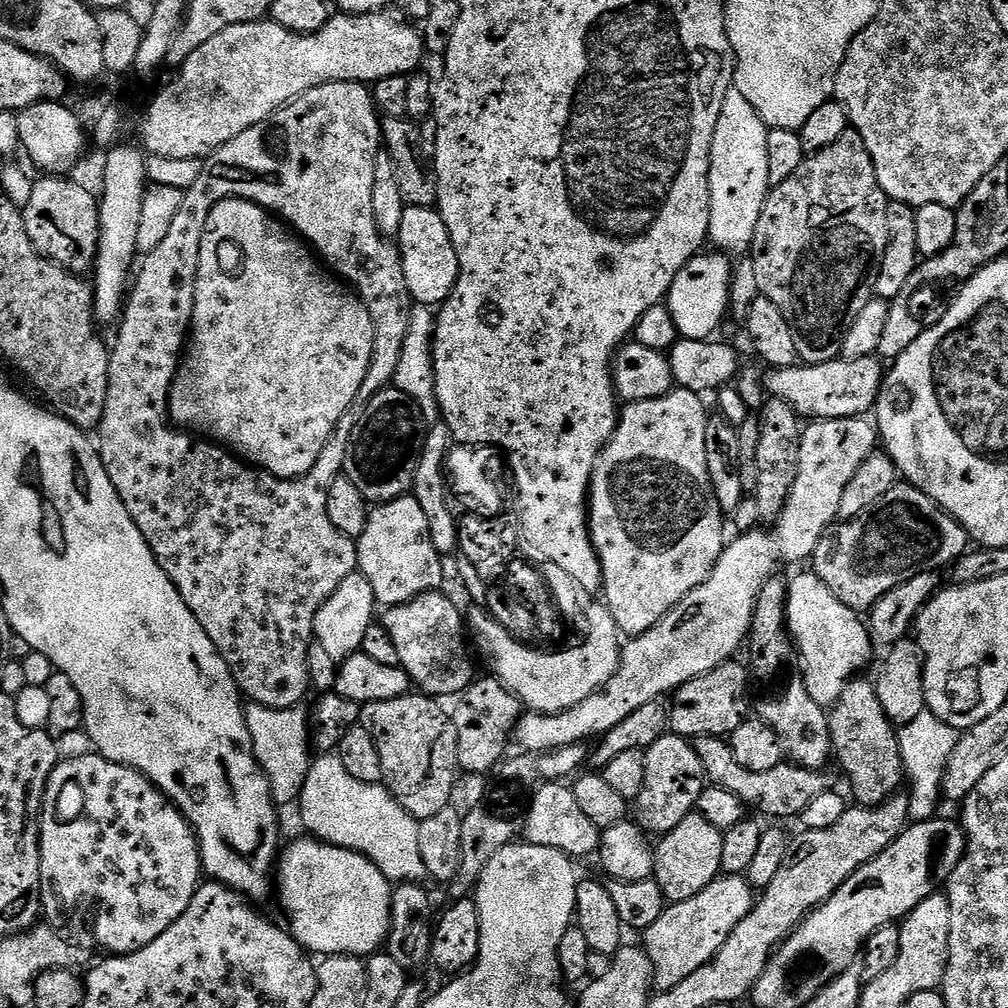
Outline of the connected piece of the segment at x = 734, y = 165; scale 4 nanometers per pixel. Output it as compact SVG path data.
M735 87L722 102L714 142L710 146L710 230L708 239L724 254L747 253L752 246L754 229L770 191L770 169L766 138L769 127L754 106Z

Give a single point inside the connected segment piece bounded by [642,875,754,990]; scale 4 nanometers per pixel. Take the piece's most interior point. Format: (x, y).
(689, 933)

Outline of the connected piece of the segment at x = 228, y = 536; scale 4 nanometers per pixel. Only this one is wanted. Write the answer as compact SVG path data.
M335 80L329 84L312 88L306 94L298 97L297 100L278 109L270 119L258 122L258 126L250 126L250 130L238 134L238 138L226 142L217 152L212 153L211 156L203 161L204 169L202 174L198 174L198 182L194 182L194 186L190 186L185 191L182 206L179 207L178 214L175 215L174 222L171 223L170 232L166 238L139 261L138 271L135 273L134 283L131 285L130 295L127 297L122 319L118 324L120 333L116 336L116 345L113 343L110 348L106 410L100 420L98 429L98 435L100 435L98 451L102 458L102 466L106 466L106 474L110 474L110 482L114 482L114 490L118 490L118 494L130 514L130 518L134 518L138 530L142 530L142 538L146 538L146 542L150 546L158 566L162 566L162 570L168 575L170 582L174 582L182 602L186 602L186 606L194 614L194 618L198 618L202 630L206 630L206 634L210 634L210 642L214 642L218 654L226 662L228 669L232 671L232 676L236 679L236 684L239 686L241 693L251 703L261 704L267 708L297 707L303 701L300 699L307 692L310 692L308 647L314 643L314 618L318 614L318 610L322 610L322 606L328 601L330 594L334 594L334 590L338 590L338 586L342 586L344 579L350 578L350 574L357 571L358 568L356 541L351 540L346 534L334 530L334 522L330 522L330 518L326 514L326 494L334 483L334 478L341 476L344 471L346 450L350 446L350 434L354 434L356 416L349 414L340 419L334 434L326 442L322 454L318 454L318 462L314 462L314 466L306 475L296 476L292 480L280 480L274 474L249 466L239 456L225 450L221 445L209 442L204 438L193 438L187 431L173 426L170 423L168 399L172 393L172 383L176 380L176 373L180 371L182 357L186 351L186 341L190 336L192 315L194 314L194 290L198 282L200 247L202 246L202 238L206 230L206 222L210 218L210 210L214 210L214 206L218 202L230 199L254 202L259 208L267 208L269 212L279 217L285 225L295 229L315 249L319 259L325 265L332 264L333 269L331 268L331 271L341 281L351 285L356 295L363 300L365 306L370 310L370 318L374 322L374 354L370 360L370 370L366 372L366 378L362 382L362 390L358 390L356 395L356 404L360 406L367 404L368 399L374 393L381 392L381 390L389 387L395 381L398 358L402 358L402 346L406 342L406 332L410 330L410 318L412 317L414 301L410 290L406 286L406 274L402 268L400 249L391 239L385 238L380 234L378 222L374 218L375 164L376 158L381 151L382 120L378 115L376 101L373 100L371 91L363 84L355 84L345 80Z

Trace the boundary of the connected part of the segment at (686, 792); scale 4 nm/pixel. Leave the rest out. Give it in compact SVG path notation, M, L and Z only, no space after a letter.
M665 734L662 738L658 738L658 742L654 742L654 746L646 749L644 757L646 758L646 778L642 785L642 794L638 794L634 802L634 812L636 808L634 820L643 832L659 838L670 830L674 830L674 826L678 826L682 818L691 816L697 811L696 803L706 787L706 777L702 761L698 759L696 753L696 745L686 736Z

